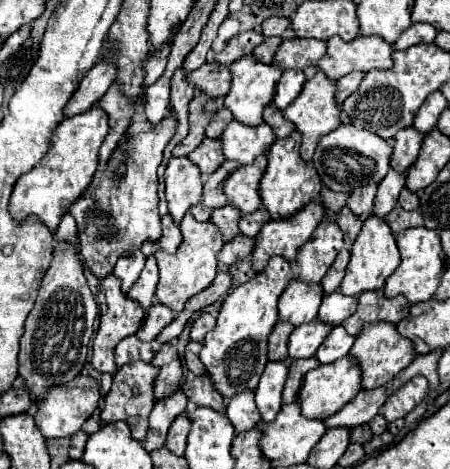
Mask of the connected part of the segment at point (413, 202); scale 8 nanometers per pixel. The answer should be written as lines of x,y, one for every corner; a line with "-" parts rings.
401,189
401,197
399,197
399,205
405,211
413,211
419,207
419,197
415,193
411,193
409,189

